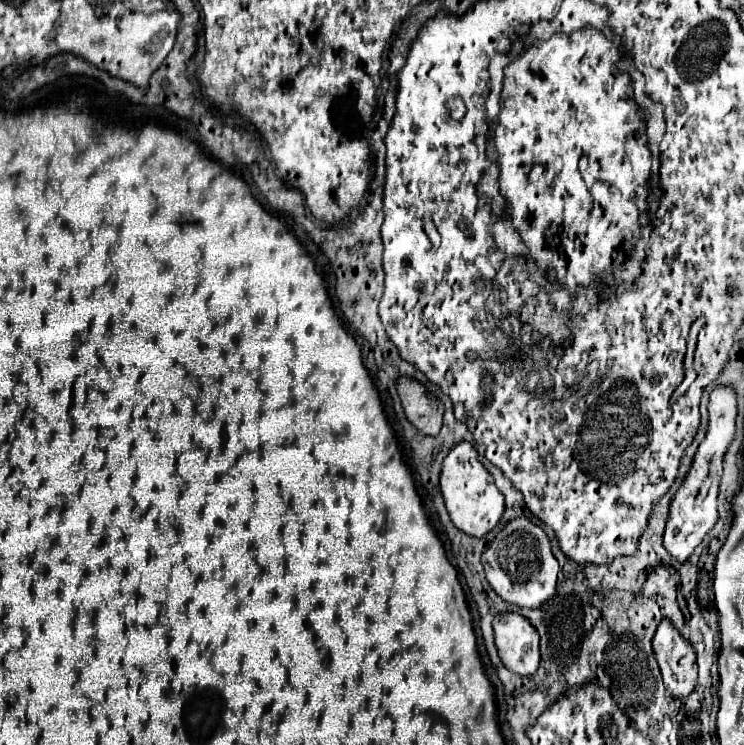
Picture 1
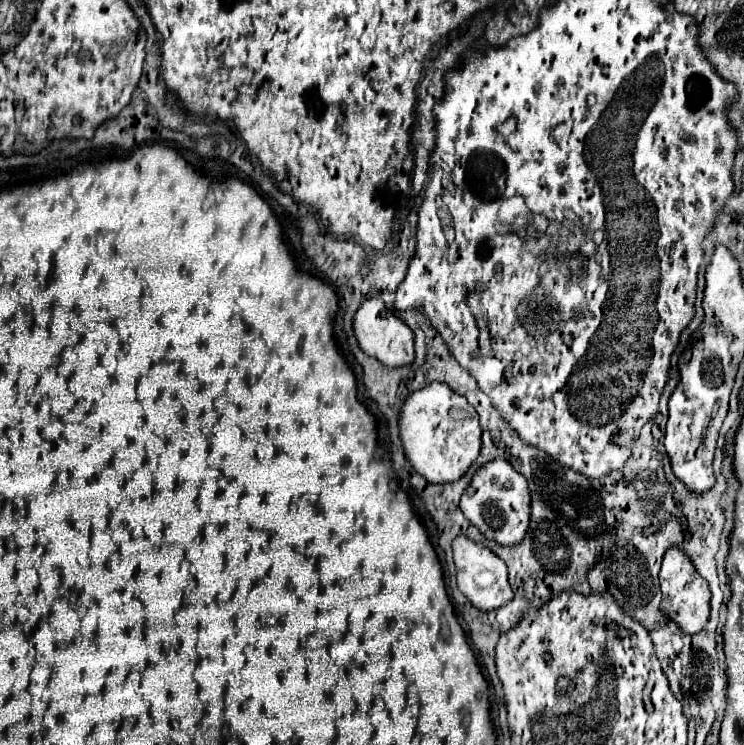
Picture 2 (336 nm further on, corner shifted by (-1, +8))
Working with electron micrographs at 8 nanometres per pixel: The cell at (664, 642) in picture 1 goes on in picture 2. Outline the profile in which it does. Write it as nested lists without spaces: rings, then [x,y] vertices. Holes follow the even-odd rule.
[[[671,546],[665,556],[663,556],[663,564],[661,564],[661,572],[659,572],[659,580],[661,580],[661,592],[663,592],[663,600],[661,600],[661,608],[663,612],[685,632],[685,634],[695,634],[699,632],[707,620],[709,620],[709,600],[711,600],[711,590],[709,590],[709,582],[697,572],[697,568],[693,566],[691,558],[677,546]]]

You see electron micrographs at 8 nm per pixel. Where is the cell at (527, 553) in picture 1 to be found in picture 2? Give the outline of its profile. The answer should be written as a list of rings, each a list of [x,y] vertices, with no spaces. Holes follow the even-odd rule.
[[[505,456],[485,462],[473,474],[467,492],[461,498],[461,510],[489,540],[499,544],[517,544],[525,536],[529,528],[529,514],[531,514],[531,494],[527,488],[527,480],[519,474]]]

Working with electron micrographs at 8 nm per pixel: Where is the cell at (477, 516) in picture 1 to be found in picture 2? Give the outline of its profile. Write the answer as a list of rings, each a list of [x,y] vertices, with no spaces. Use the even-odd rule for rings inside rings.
[[[431,382],[411,392],[399,408],[399,436],[411,466],[429,482],[453,482],[479,456],[481,424],[475,408],[443,382]]]

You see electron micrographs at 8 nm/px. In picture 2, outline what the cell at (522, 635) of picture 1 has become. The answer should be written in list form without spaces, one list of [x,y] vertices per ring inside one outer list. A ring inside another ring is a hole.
[[[459,534],[453,540],[453,558],[455,558],[455,566],[457,566],[457,586],[473,602],[473,606],[489,612],[489,610],[495,610],[495,608],[507,604],[513,598],[511,586],[507,582],[505,562],[499,556],[495,556],[485,544],[475,542],[465,534]]]

